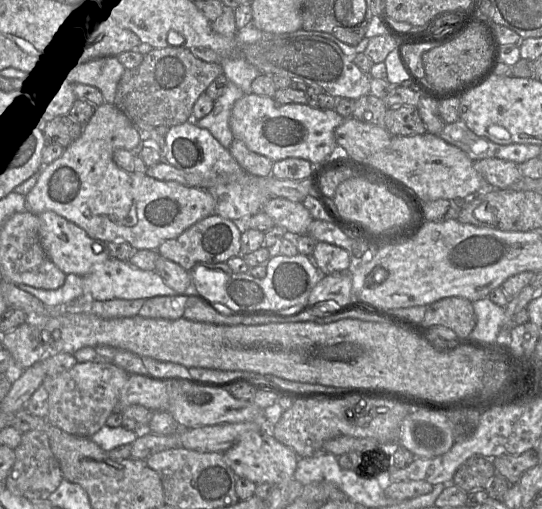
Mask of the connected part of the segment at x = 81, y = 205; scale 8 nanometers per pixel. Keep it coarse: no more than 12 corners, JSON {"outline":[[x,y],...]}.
{"outline":[[97,106],[26,211],[157,250],[214,214],[209,191],[115,164],[138,128]]}

